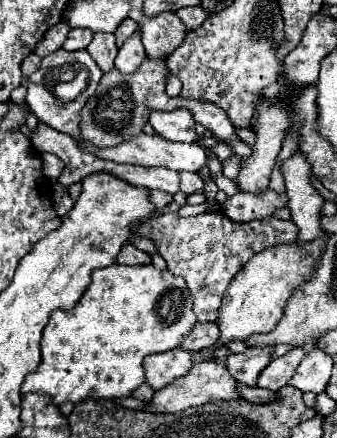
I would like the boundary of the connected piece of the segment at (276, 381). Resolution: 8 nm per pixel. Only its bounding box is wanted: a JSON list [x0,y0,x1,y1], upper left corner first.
[257,349,305,391]

